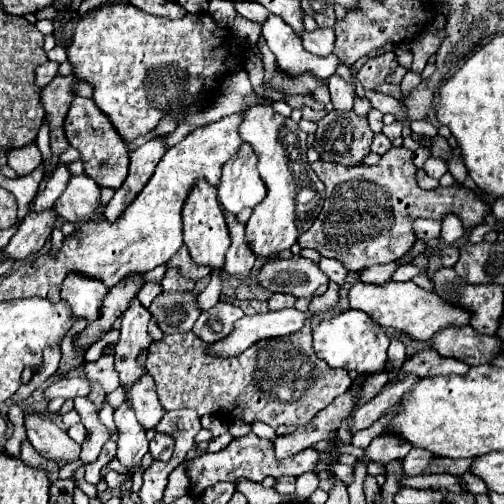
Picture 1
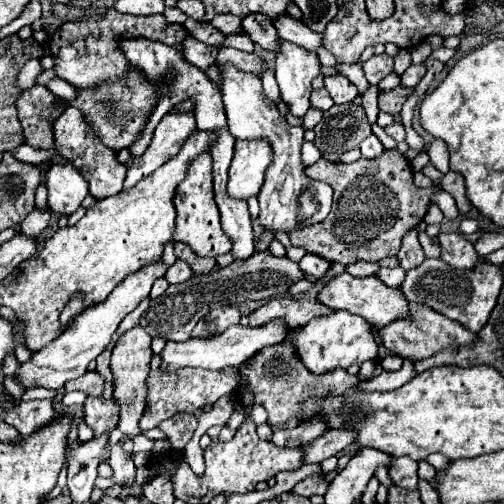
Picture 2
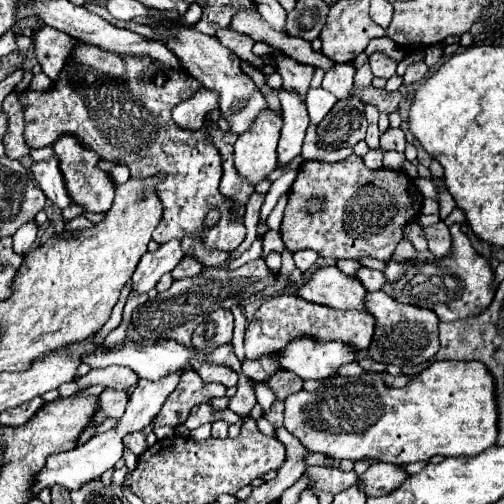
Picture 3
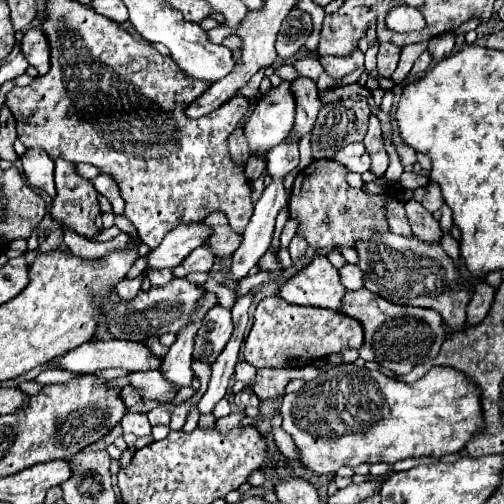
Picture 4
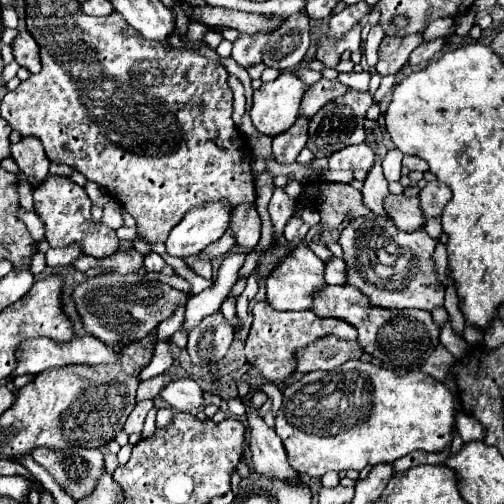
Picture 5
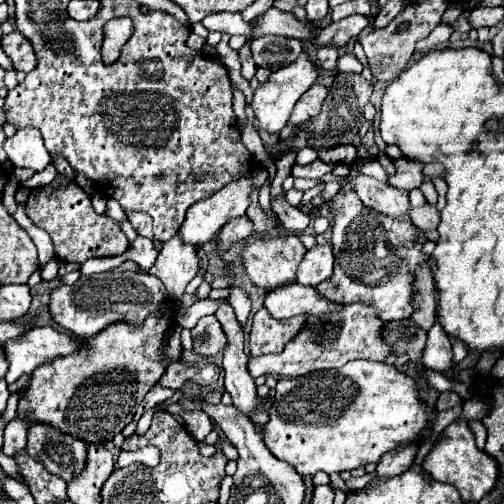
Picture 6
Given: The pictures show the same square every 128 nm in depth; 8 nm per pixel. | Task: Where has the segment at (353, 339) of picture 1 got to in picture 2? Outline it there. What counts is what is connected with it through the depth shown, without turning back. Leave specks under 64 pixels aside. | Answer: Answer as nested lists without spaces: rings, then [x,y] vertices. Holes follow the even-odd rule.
[[[332,312],[328,316],[310,320],[302,328],[300,336],[296,336],[296,350],[308,370],[322,374],[334,368],[348,368],[352,364],[360,366],[366,360],[376,360],[380,354],[380,342],[376,340],[372,324],[368,324],[364,318],[350,312]]]

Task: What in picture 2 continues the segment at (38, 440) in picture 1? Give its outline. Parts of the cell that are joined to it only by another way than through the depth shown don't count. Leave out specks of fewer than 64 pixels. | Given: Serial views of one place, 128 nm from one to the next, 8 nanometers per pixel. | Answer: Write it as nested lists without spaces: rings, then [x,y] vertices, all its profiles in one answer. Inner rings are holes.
[[[50,400],[22,402],[18,408],[12,408],[4,418],[4,422],[14,426],[24,438],[52,424],[52,420],[56,420],[56,416],[54,416],[54,408]]]

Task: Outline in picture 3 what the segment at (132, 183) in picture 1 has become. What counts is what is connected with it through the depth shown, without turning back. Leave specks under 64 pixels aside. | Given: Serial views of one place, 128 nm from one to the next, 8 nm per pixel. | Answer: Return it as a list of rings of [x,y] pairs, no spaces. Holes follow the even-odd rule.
[[[202,88],[200,92],[196,92],[196,96],[192,96],[192,100],[180,102],[172,110],[172,118],[178,124],[178,128],[196,130],[196,128],[204,126],[206,114],[214,108],[218,108],[218,94]]]

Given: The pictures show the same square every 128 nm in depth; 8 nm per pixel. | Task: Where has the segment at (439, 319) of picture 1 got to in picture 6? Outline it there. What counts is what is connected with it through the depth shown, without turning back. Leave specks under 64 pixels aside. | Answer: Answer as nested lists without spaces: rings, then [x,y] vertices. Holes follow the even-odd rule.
[[[294,234],[272,240],[256,240],[242,252],[250,280],[264,292],[272,292],[296,280],[296,268],[304,260],[306,248]]]

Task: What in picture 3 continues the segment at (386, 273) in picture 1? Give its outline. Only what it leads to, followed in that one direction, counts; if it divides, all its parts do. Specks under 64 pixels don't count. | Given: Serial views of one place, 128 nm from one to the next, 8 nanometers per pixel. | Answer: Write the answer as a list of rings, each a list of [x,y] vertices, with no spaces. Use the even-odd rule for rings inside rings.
[[[338,260],[336,266],[340,268],[340,272],[344,272],[346,276],[354,276],[354,272],[358,272],[362,268],[362,264],[358,260]]]

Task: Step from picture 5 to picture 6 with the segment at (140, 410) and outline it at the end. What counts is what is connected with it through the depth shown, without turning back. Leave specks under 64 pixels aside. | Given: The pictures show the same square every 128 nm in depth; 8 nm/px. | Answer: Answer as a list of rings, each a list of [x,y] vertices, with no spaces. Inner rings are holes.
[[[154,386],[148,394],[146,394],[146,398],[142,400],[142,410],[150,410],[150,408],[154,408],[156,404],[160,404],[160,402],[166,402],[166,400],[170,400],[172,398],[172,390],[164,390],[162,386]]]

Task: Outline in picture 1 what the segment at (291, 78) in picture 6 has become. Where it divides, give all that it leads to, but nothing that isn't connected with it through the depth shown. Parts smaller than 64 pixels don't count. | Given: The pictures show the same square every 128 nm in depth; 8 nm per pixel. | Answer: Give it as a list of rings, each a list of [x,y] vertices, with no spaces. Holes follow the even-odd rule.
[[[242,144],[238,156],[230,158],[222,168],[222,182],[218,186],[218,200],[230,214],[244,208],[256,208],[266,196],[266,186],[256,170],[256,154],[250,144]]]

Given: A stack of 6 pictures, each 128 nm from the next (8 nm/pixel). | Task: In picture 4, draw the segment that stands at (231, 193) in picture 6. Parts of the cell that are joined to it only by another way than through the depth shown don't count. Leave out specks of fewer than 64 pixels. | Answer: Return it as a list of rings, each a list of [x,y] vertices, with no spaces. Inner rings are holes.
[[[190,224],[190,226],[178,226],[172,232],[168,232],[162,240],[162,244],[152,250],[146,260],[148,266],[140,274],[142,280],[148,278],[150,270],[162,270],[162,268],[176,268],[194,248],[204,244],[204,240],[210,236],[210,228],[204,224]]]

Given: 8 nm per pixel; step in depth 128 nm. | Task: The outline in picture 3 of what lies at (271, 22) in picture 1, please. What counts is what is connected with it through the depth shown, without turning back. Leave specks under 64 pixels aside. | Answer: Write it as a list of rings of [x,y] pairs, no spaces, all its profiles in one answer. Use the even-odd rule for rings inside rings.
[[[286,88],[278,90],[278,98],[282,104],[282,116],[284,126],[278,142],[278,162],[288,164],[294,156],[302,150],[302,140],[308,128],[308,110],[302,96],[296,96],[296,92],[288,92]]]

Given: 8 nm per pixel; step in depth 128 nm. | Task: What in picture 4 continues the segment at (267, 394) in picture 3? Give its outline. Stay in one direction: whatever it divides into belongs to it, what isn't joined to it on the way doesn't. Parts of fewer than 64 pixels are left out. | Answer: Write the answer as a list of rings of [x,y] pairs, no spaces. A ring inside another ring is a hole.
[[[208,278],[206,288],[208,288],[210,292],[214,292],[214,294],[218,296],[219,304],[228,310],[231,310],[237,301],[234,291],[225,285],[214,282],[212,278]],[[240,360],[240,362],[236,364],[234,378],[238,378],[238,380],[242,380],[244,384],[252,386],[252,384],[254,384],[254,378],[256,378],[256,368],[254,368],[252,364],[248,364],[246,360]]]

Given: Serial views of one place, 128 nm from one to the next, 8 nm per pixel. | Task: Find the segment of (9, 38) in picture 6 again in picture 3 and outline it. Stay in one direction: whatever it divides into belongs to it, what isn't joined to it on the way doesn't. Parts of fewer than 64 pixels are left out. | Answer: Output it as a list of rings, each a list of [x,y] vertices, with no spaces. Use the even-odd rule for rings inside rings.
[[[48,26],[36,32],[36,58],[42,66],[42,72],[52,80],[60,76],[68,56],[72,56],[72,48],[76,48],[76,40],[66,32]]]

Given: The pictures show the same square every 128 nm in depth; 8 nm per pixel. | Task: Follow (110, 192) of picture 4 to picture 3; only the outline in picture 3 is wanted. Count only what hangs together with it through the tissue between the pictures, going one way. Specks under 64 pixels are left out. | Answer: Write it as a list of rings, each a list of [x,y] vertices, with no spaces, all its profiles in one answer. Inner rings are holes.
[[[116,164],[110,170],[110,178],[114,180],[114,184],[122,184],[122,182],[126,182],[130,178],[130,171],[127,166]]]

